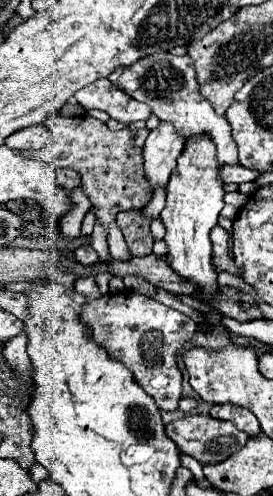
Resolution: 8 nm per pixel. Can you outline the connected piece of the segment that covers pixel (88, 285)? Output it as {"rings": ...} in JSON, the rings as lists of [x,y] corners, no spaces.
{"rings":[[[80,277],[76,283],[74,283],[74,289],[86,297],[86,301],[92,301],[92,299],[98,299],[100,297],[100,291],[96,287],[96,281],[94,277]]]}

